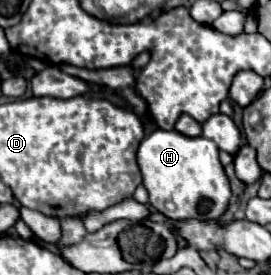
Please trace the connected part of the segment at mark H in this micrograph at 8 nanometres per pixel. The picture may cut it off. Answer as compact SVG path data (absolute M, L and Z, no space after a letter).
M154 130L150 136L146 136L140 142L138 148L138 166L142 170L142 178L144 178L144 186L150 194L150 204L162 212L164 216L172 218L172 220L200 220L200 222L208 222L208 220L218 220L226 210L228 210L228 202L232 196L230 190L230 182L228 176L218 160L218 146L214 142L210 142L204 136L196 136L196 138L188 138L176 130Z

